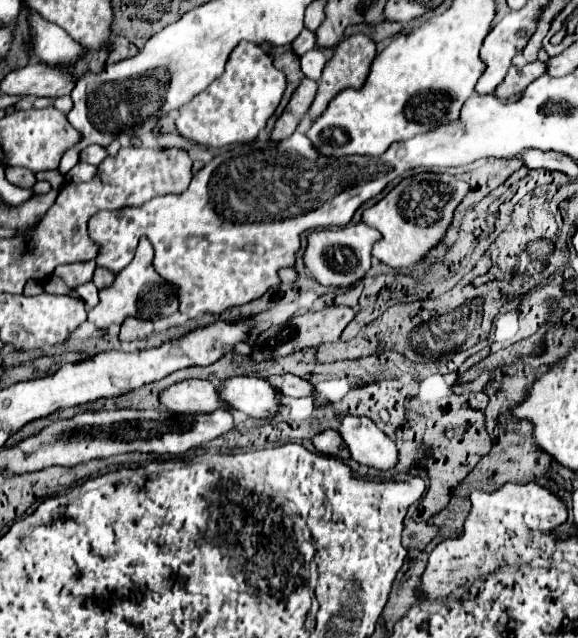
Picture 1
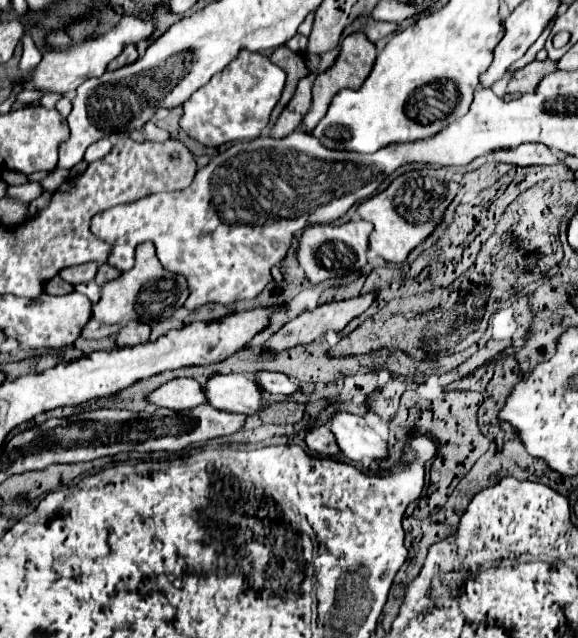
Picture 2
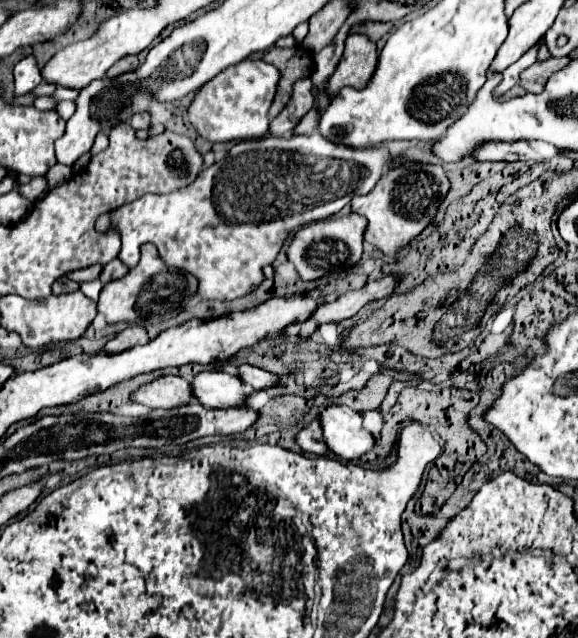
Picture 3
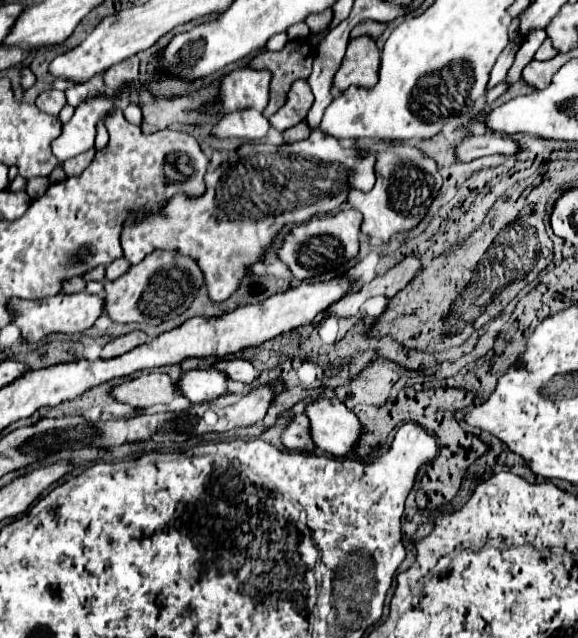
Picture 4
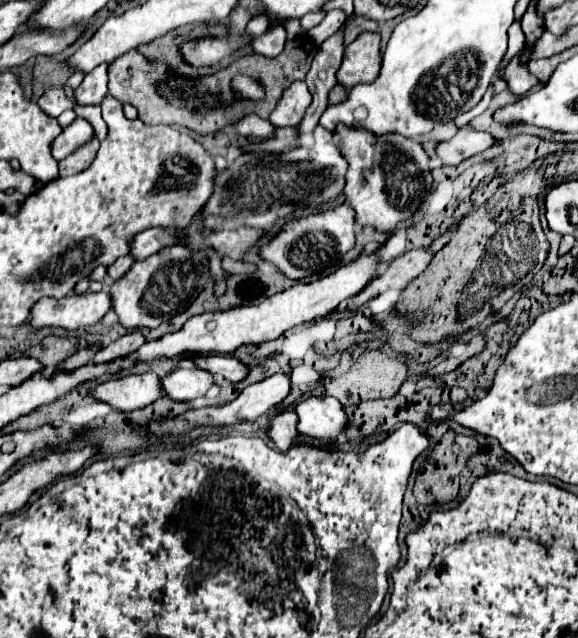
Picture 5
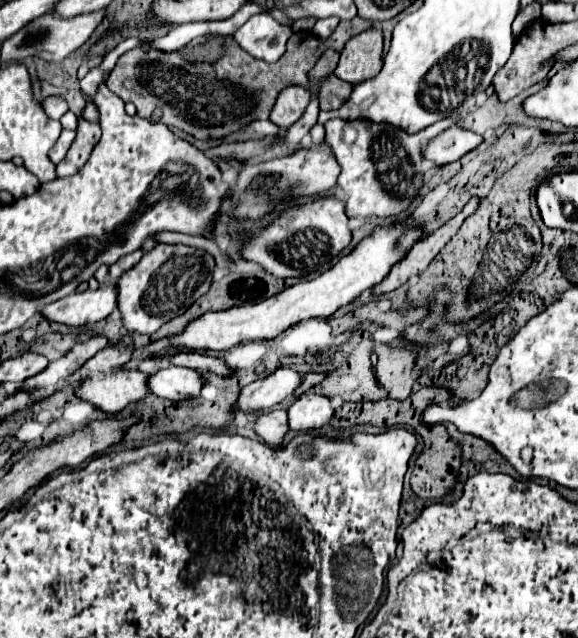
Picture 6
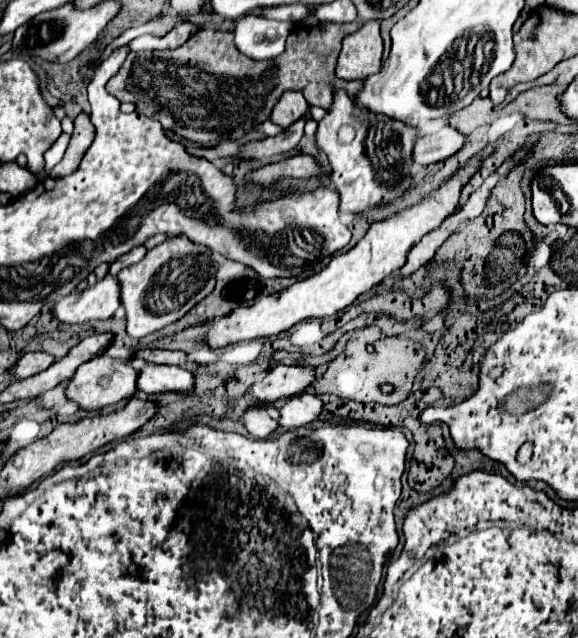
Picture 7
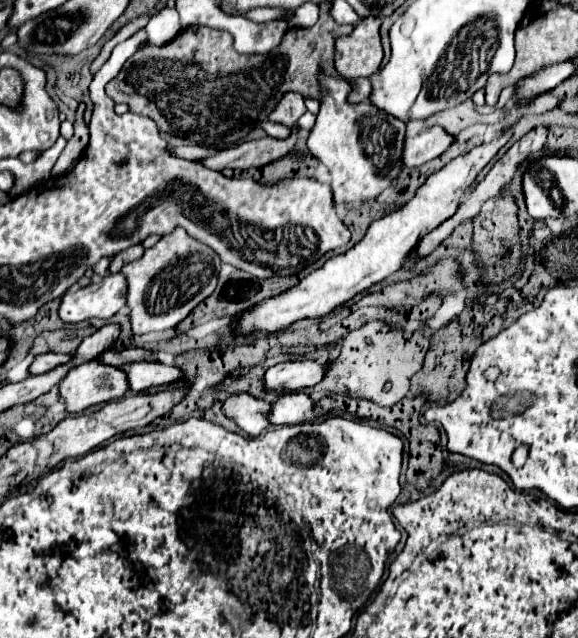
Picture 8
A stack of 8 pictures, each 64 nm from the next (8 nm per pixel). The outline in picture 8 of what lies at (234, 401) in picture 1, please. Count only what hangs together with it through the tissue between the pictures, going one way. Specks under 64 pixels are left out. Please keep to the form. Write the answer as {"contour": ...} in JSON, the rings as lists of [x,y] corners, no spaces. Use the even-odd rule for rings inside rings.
{"contour":[[[136,362],[124,366],[130,382],[130,390],[146,392],[156,386],[168,386],[184,380],[184,372],[176,366],[166,366],[158,362]]]}

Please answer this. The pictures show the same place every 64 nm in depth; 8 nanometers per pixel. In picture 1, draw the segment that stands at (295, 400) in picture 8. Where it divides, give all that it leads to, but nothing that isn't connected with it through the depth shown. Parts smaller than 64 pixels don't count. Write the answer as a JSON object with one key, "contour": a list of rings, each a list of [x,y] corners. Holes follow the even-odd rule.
{"contour":[[[346,416],[338,428],[350,456],[358,464],[366,464],[376,470],[392,470],[398,464],[396,442],[390,440],[370,418]]]}

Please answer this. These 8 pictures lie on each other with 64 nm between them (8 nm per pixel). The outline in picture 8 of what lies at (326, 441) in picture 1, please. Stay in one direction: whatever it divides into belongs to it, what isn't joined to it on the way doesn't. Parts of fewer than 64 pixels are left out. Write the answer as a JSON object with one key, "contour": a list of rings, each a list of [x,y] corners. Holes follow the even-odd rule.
{"contour":[[[236,394],[224,402],[224,414],[250,436],[258,436],[272,426],[266,422],[266,410],[270,410],[270,404],[250,394]]]}

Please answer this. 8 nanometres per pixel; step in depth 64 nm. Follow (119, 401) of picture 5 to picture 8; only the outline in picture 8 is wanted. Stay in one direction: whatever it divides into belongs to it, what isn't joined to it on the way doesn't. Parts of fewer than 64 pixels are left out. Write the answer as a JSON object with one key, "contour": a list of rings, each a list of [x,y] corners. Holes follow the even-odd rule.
{"contour":[[[92,360],[72,368],[60,382],[60,396],[66,402],[68,412],[84,412],[90,406],[120,400],[130,390],[126,372],[116,366],[108,366],[100,360]]]}

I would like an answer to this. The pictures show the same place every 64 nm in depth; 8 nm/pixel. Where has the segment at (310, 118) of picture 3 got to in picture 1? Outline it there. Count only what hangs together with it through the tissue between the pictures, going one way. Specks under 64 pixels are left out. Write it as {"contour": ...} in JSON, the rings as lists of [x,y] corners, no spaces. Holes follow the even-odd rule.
{"contour":[[[354,34],[350,38],[344,38],[336,48],[334,48],[334,56],[326,62],[324,66],[324,72],[322,72],[322,78],[318,82],[318,94],[316,94],[316,100],[310,108],[310,118],[318,118],[322,114],[322,110],[328,106],[328,102],[344,88],[362,88],[366,78],[368,78],[368,70],[370,70],[370,64],[376,56],[376,46],[374,42],[366,36],[366,34]]]}

